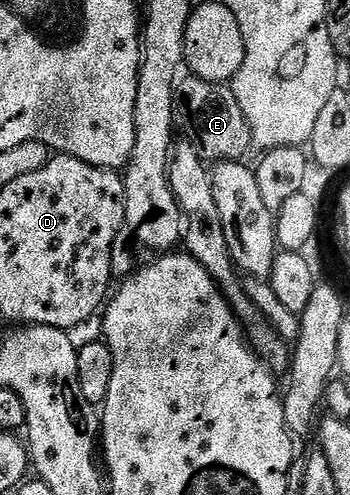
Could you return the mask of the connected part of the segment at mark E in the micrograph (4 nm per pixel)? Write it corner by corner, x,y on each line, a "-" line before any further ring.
188,74
175,85
175,90
174,108
179,131
184,131
183,135
198,150
202,159
205,162
243,161
248,148
253,147
252,131
246,122
246,114
242,114
242,106
238,106
238,98
234,98
231,87
228,84
206,82
202,78

